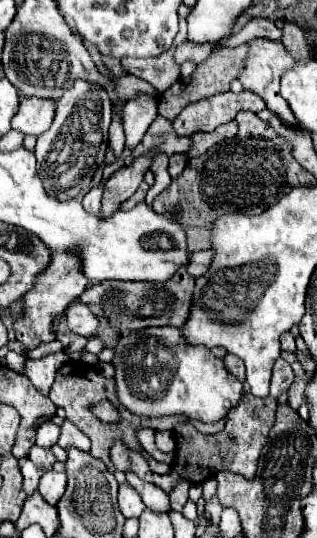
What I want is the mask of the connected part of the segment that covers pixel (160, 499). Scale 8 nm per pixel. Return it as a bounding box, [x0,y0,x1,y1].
[126,471,170,513]

